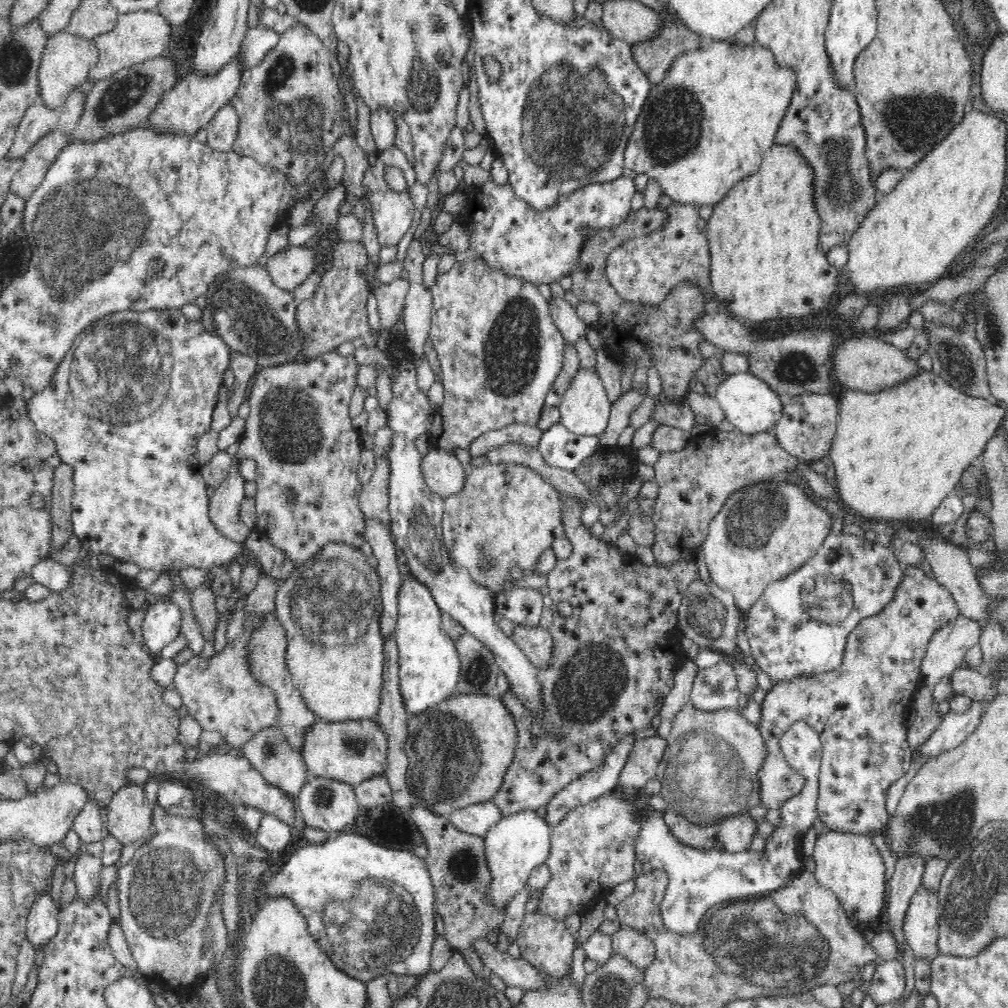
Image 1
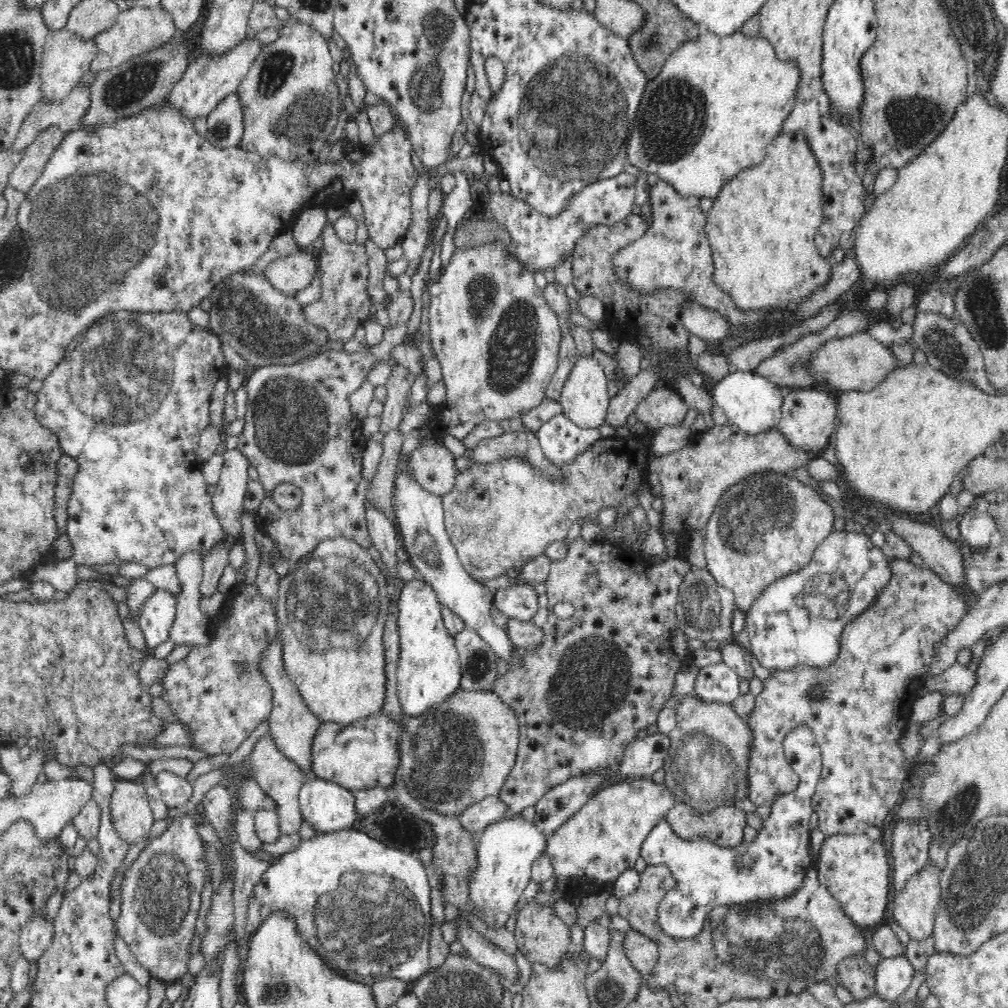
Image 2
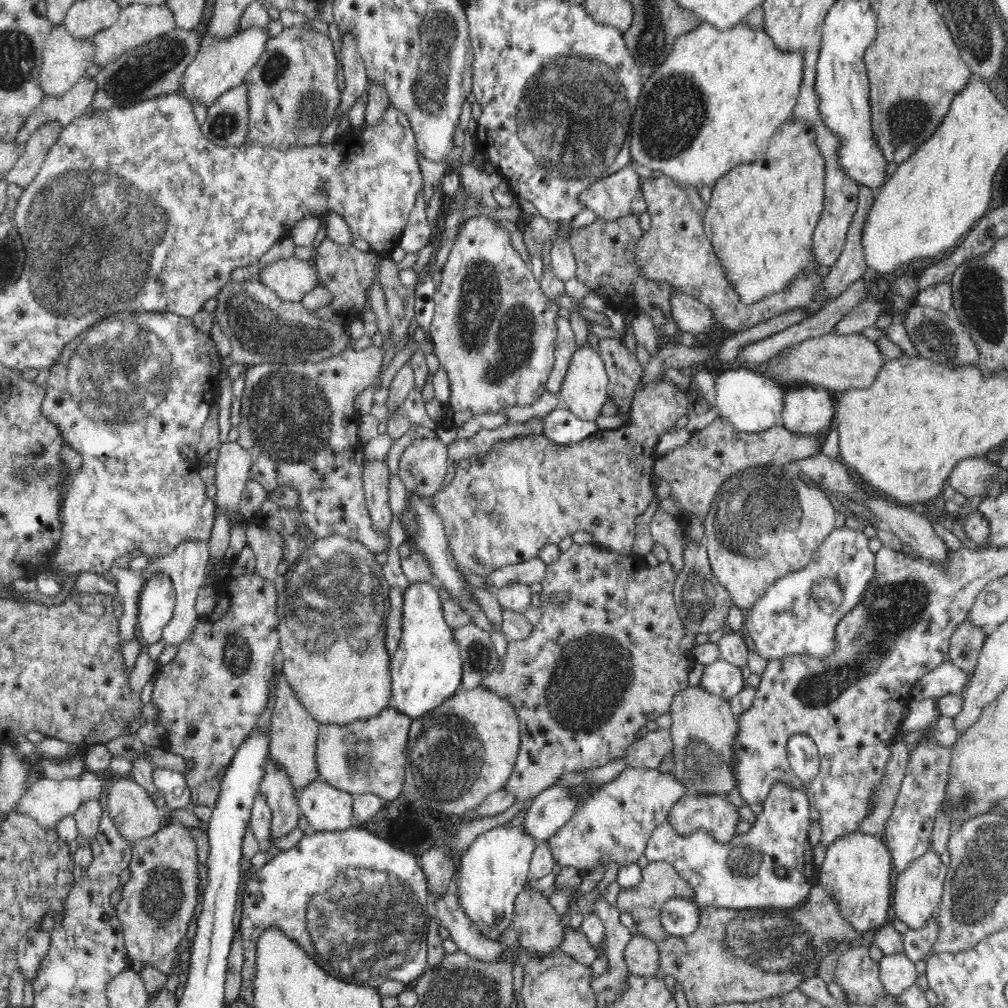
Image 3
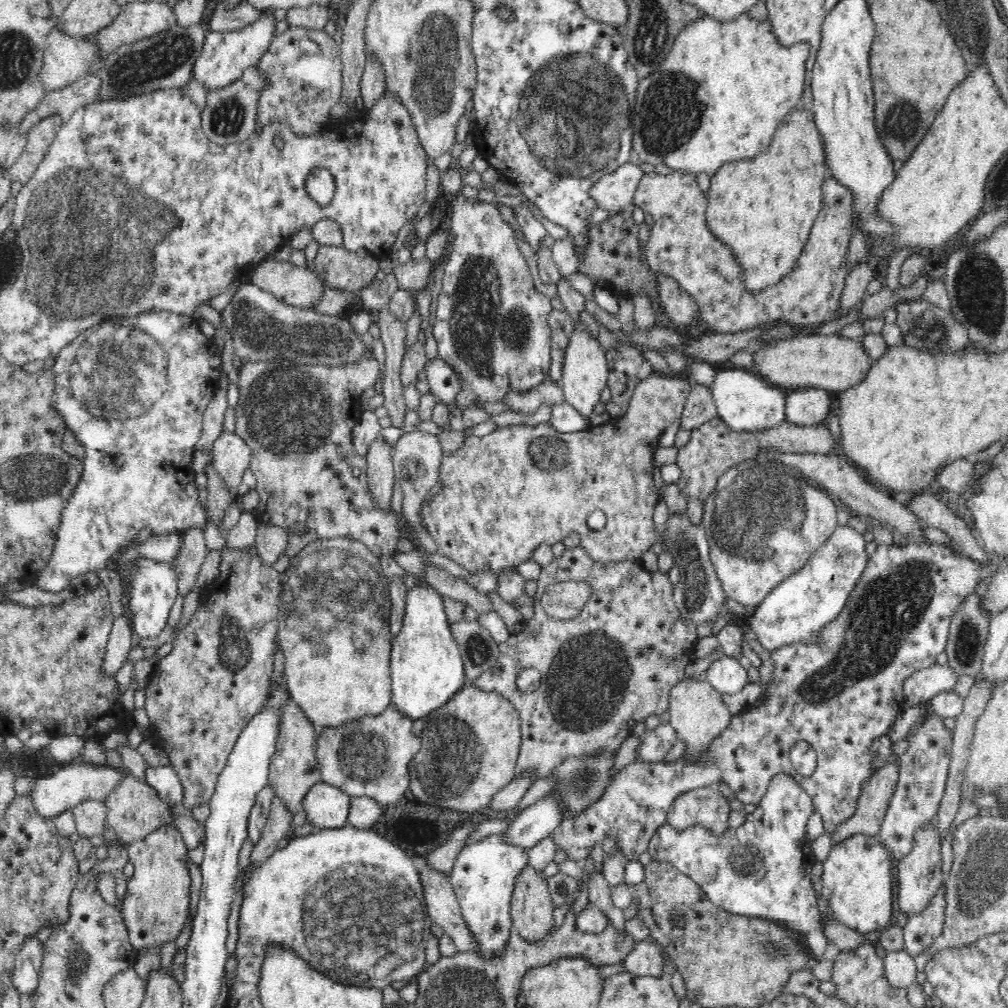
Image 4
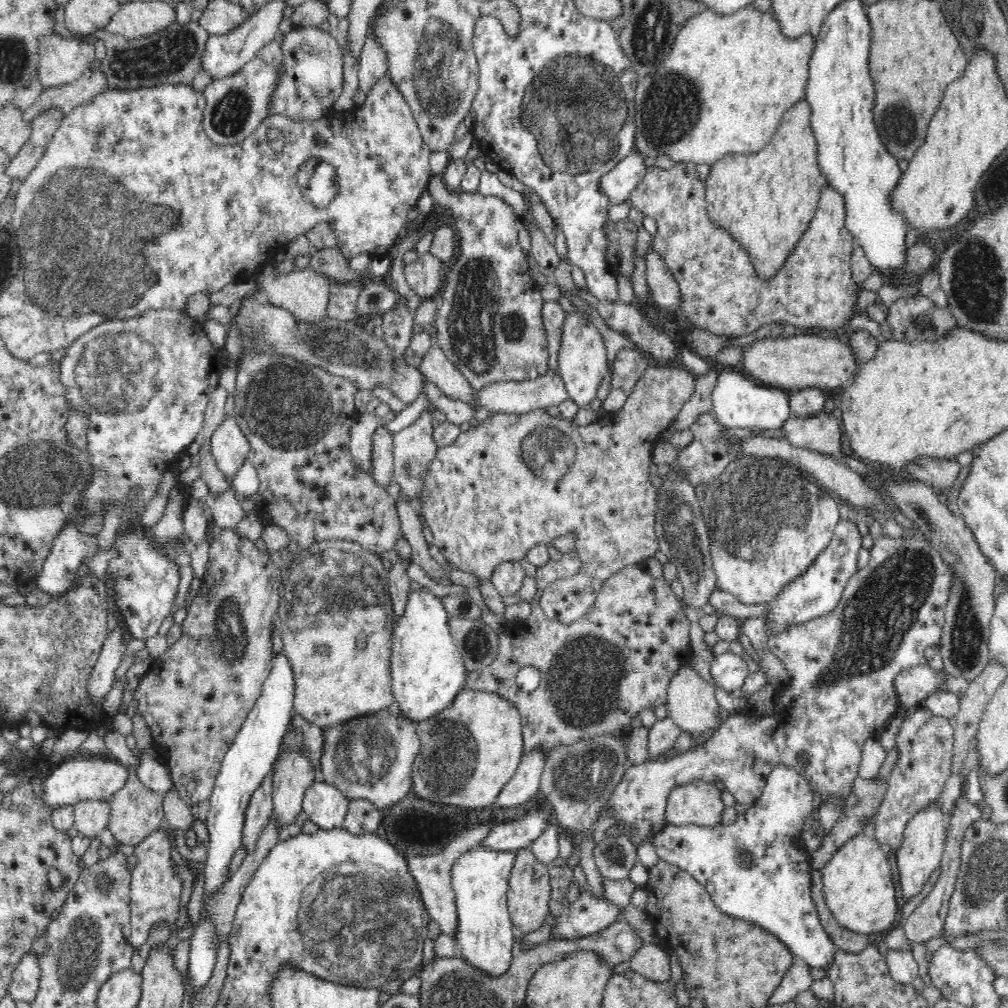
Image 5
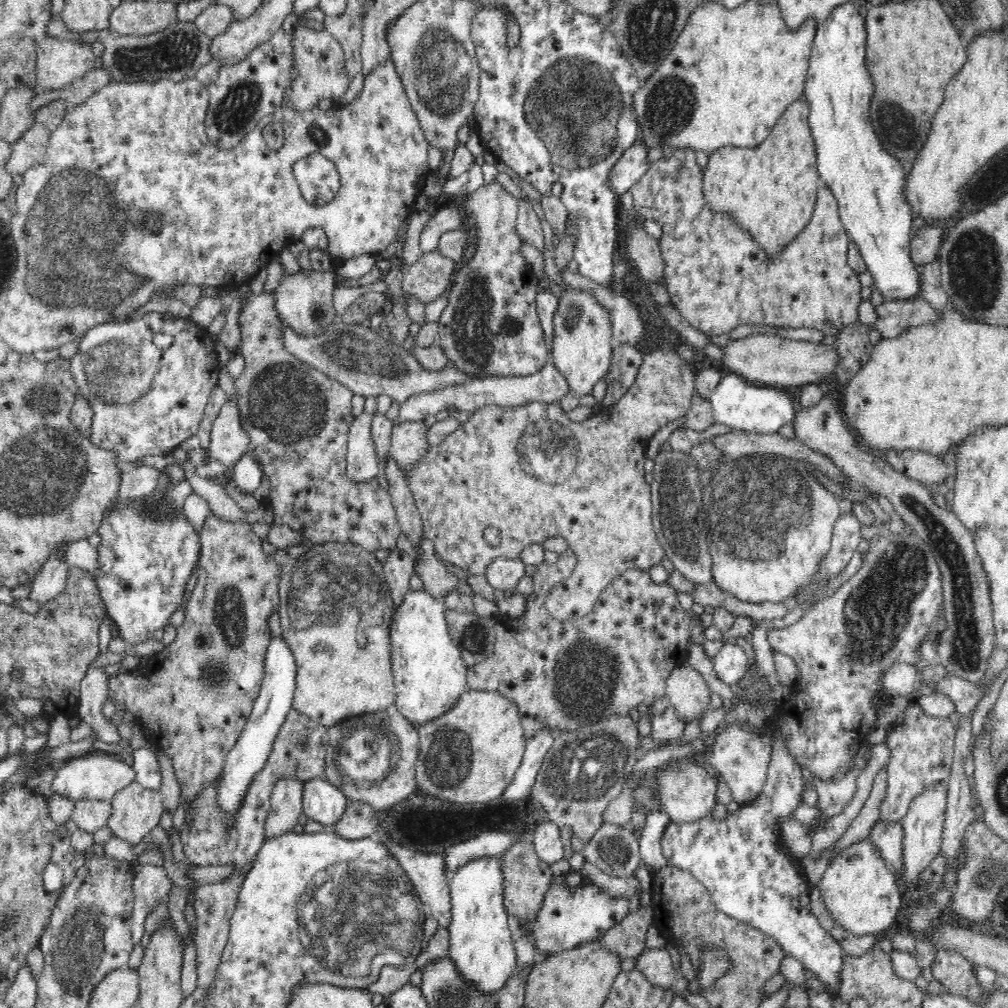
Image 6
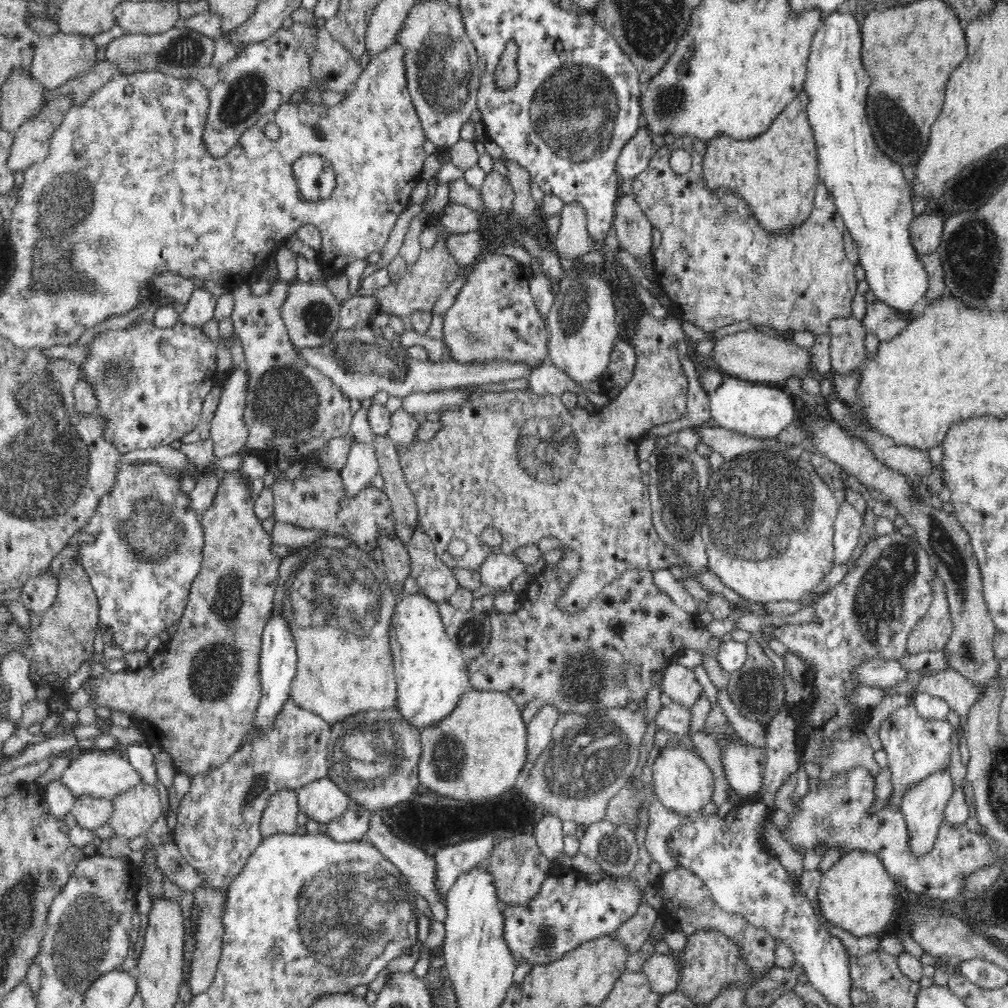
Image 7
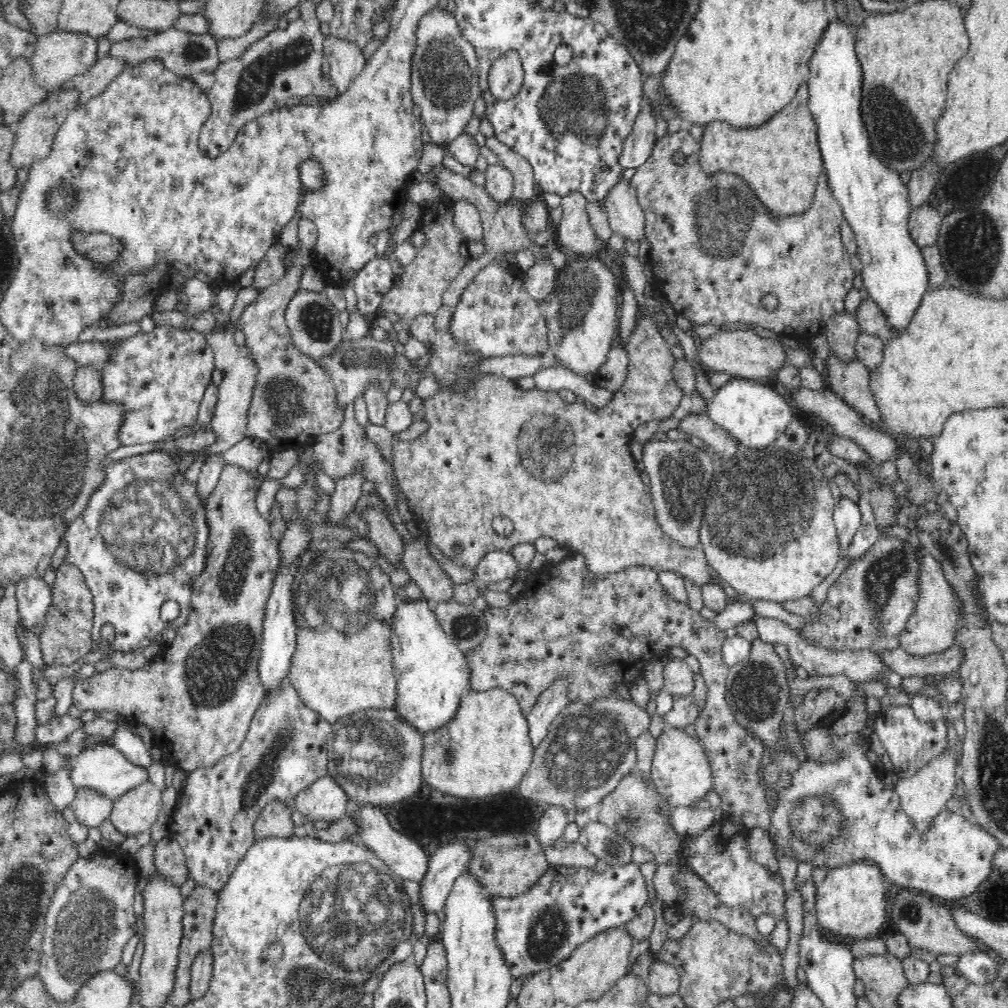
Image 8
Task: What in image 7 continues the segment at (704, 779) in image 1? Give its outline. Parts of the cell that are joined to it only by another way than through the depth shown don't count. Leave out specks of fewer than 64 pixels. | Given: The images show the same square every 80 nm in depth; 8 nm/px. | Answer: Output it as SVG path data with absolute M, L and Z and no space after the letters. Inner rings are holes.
M670 662L663 673L663 692L670 696L673 702L680 703L686 709L692 709L702 694L694 671L679 663Z

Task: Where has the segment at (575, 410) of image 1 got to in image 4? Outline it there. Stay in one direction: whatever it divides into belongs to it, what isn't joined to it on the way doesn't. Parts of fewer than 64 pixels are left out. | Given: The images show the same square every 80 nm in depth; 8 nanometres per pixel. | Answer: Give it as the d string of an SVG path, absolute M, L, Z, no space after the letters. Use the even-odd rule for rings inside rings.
M576 323L569 332L569 342L564 350L564 368L561 373L561 389L565 401L573 406L584 418L595 419L594 406L600 403L600 392L607 386L609 375L605 349L596 341L596 332Z

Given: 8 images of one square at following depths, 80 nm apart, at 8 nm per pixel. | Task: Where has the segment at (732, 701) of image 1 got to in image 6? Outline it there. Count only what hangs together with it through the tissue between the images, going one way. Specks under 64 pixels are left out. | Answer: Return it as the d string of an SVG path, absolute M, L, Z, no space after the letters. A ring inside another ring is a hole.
M721 645L719 652L712 659L713 668L722 682L735 687L744 674L748 673L748 659L739 645Z

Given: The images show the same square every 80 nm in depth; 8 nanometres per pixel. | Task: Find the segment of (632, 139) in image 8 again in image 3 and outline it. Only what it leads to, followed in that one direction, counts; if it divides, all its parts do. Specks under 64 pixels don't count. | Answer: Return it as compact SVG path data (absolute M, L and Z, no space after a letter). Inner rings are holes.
M629 166L588 185L579 200L586 209L594 212L598 220L616 221L631 214L632 200L639 186L638 174Z

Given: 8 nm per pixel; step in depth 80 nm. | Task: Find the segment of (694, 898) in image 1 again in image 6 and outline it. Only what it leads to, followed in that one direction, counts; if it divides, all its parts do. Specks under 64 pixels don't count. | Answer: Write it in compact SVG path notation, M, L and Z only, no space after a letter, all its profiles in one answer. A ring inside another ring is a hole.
M778 729L774 735L778 738L773 744L772 756L769 757L767 779L762 792L746 804L733 806L727 819L716 820L711 816L704 816L698 821L670 823L661 837L662 854L668 864L690 871L700 879L710 892L713 904L716 904L716 908L724 912L724 915L744 920L744 923L750 923L753 928L775 939L786 955L796 957L803 968L813 972L814 976L826 985L826 991L837 998L843 986L843 955L846 949L821 928L820 922L812 913L811 890L806 873L798 859L791 855L778 839L777 830L781 828L788 831L794 826L795 822L791 820L792 812L808 797L804 794L801 766L786 743L786 731Z

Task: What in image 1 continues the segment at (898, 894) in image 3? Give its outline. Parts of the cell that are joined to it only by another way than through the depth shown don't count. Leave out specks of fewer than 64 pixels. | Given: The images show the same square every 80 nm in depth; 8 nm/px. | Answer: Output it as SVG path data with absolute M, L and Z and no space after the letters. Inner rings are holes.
M921 885L909 901L903 924L906 940L915 958L926 959L929 964L940 954L937 948L938 904L936 890Z

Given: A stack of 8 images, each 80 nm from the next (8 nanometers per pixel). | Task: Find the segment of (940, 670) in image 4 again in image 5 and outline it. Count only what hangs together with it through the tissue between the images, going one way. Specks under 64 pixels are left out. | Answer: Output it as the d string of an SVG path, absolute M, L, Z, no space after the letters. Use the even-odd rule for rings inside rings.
M928 665L902 670L894 678L894 689L899 697L899 703L909 711L922 705L930 694L936 693L942 686L944 686L944 675Z

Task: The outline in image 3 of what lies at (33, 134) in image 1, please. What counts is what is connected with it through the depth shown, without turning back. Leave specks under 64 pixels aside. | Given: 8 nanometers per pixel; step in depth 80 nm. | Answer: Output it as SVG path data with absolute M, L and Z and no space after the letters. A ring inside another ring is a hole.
M82 80L76 84L66 95L54 97L46 95L42 102L28 115L26 122L18 131L16 142L25 144L33 132L40 126L52 121L58 121L63 127L80 117L82 113L91 110L94 94L96 94L94 80Z

